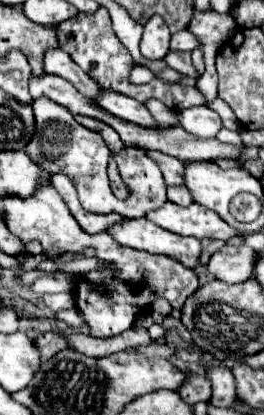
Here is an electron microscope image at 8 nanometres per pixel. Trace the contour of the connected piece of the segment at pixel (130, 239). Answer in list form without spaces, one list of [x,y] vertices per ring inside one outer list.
[[[124,218],[122,222],[108,226],[106,232],[122,246],[178,258],[178,262],[190,268],[198,264],[198,256],[202,252],[198,238],[178,236],[152,224],[146,218]]]

